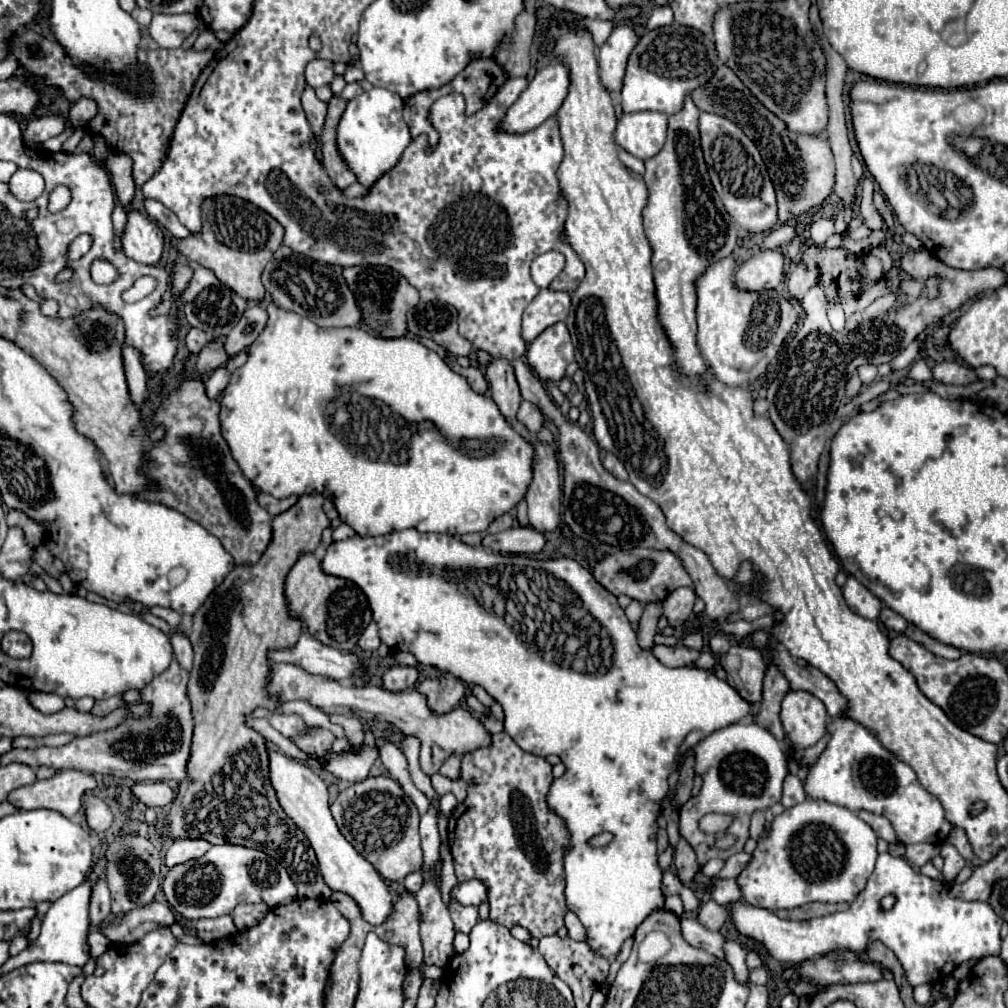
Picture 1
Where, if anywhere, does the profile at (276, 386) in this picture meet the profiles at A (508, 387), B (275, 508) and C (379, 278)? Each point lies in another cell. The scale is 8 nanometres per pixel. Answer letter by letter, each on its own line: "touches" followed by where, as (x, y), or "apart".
A: touches (498, 409)
B: touches (274, 496)
C: touches (380, 337)

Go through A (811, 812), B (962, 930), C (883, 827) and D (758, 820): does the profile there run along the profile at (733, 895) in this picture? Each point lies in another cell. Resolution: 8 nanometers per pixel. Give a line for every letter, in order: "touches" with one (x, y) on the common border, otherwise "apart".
A: touches (740, 888)
B: touches (732, 903)
C: apart
D: apart

